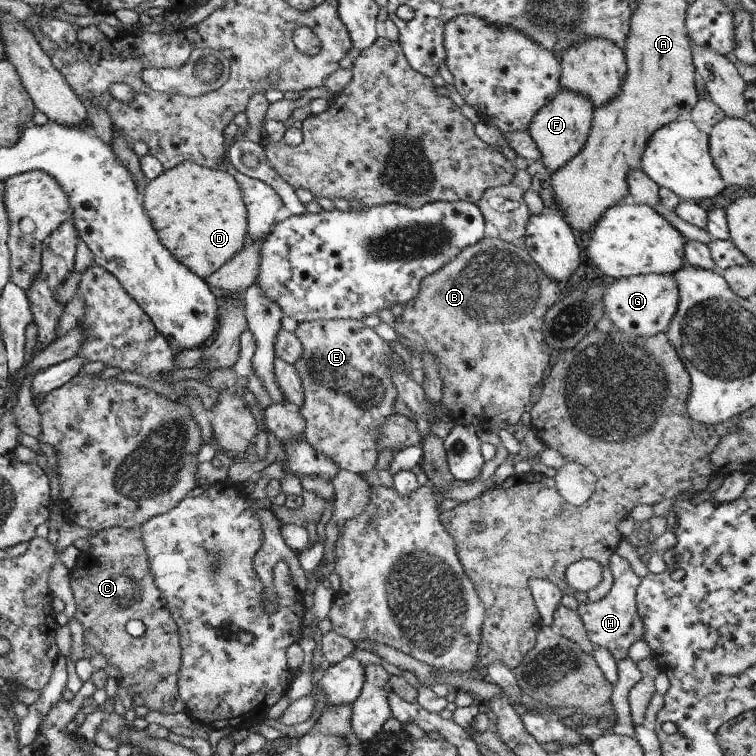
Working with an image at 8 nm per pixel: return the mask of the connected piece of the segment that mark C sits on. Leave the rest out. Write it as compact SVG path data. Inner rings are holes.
M112 527L88 536L86 540L90 542L90 548L80 552L74 568L70 570L70 589L77 609L74 618L82 624L84 644L93 649L92 655L102 654L109 666L118 668L118 684L132 698L130 706L145 706L166 714L186 711L177 685L182 654L181 636L176 622L167 615L168 604L154 582L141 529ZM132 619L140 620L146 626L145 632L139 637L132 637L126 631L126 623Z

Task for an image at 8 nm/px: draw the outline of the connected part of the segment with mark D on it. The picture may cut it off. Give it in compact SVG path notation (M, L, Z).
M186 161L149 181L142 193L162 246L196 276L206 278L216 272L245 245L246 205L238 182L225 168L204 168Z

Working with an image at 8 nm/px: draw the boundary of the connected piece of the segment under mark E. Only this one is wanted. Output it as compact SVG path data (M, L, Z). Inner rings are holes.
M356 319L304 321L298 323L293 333L302 344L302 356L293 367L301 378L304 391L304 406L298 412L305 420L305 439L316 452L328 456L328 460L334 460L340 471L344 469L362 475L374 470L379 454L380 428L395 413L397 398L386 362L399 356L373 328Z

